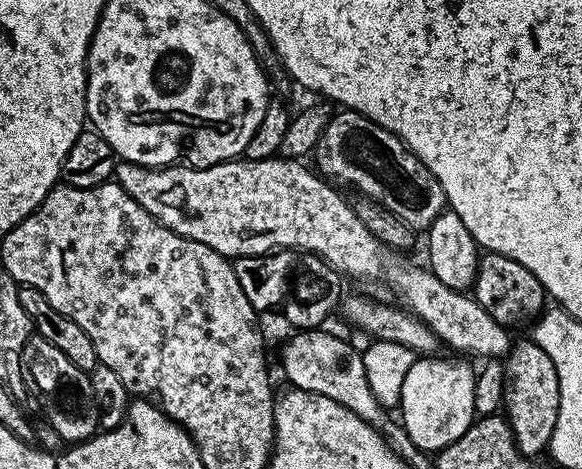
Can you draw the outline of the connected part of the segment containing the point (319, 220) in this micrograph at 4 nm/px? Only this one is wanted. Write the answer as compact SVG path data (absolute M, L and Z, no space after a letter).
M236 158L233 160L224 160L222 164L210 164L207 168L196 168L194 166L164 166L161 168L146 168L144 164L128 164L119 162L115 165L114 179L125 190L125 194L129 194L129 198L133 198L133 202L137 202L137 206L141 206L145 210L149 210L149 214L153 214L153 218L157 218L157 222L161 222L161 226L165 226L169 230L173 230L177 234L181 234L185 238L193 238L197 242L201 242L205 246L209 246L213 250L217 250L221 255L234 258L236 256L266 256L267 253L276 251L280 248L297 248L300 252L313 252L324 260L326 264L330 264L336 272L347 276L360 276L363 280L384 280L393 291L400 296L402 303L413 313L417 319L424 320L429 326L429 330L433 330L433 334L444 345L447 344L451 348L456 348L456 353L462 354L464 357L472 358L471 356L483 356L482 358L503 358L511 350L513 345L512 338L507 337L508 329L504 325L499 324L484 310L475 300L474 295L468 294L466 291L450 289L435 277L427 266L422 263L414 264L411 260L405 260L404 255L393 253L386 248L377 238L373 238L373 234L369 234L369 230L365 230L365 226L361 226L361 218L357 218L357 214L351 209L350 203L339 192L334 192L332 185L328 183L324 177L316 174L310 167L306 168L306 163L299 160L284 160L282 158L272 158L269 160L249 160L246 158Z

